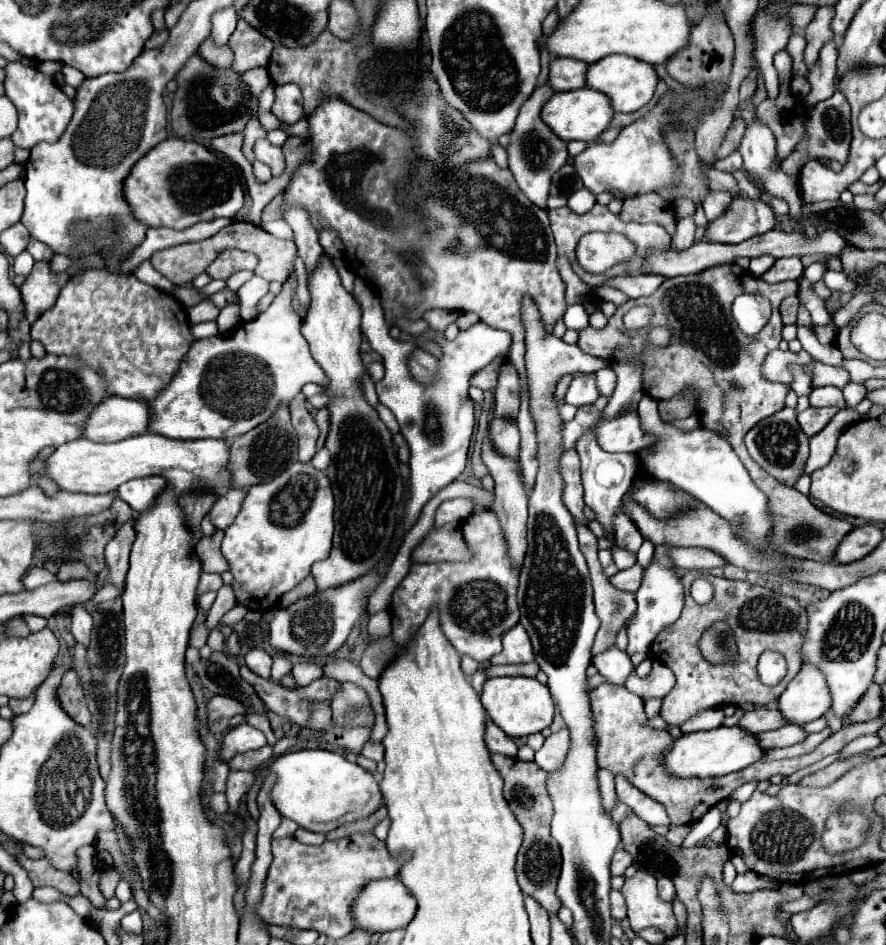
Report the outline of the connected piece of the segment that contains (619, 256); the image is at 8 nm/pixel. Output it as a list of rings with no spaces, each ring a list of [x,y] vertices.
[[[591,232],[577,246],[577,260],[589,272],[605,272],[613,264],[627,262],[635,254],[633,244],[621,234]]]

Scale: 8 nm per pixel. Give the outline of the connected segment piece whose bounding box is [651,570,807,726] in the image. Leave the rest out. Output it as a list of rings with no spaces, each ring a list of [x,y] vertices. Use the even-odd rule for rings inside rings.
[[[687,572],[683,576],[683,588],[685,588],[685,608],[677,624],[665,628],[653,642],[651,652],[675,674],[677,682],[673,690],[665,696],[661,706],[661,718],[671,726],[681,726],[691,716],[707,710],[707,708],[719,708],[725,704],[759,704],[767,706],[779,700],[779,696],[785,692],[787,684],[795,678],[795,674],[801,668],[801,646],[803,636],[807,630],[807,610],[789,596],[783,596],[775,590],[753,586],[743,580],[727,580],[717,576],[705,576],[713,588],[715,596],[709,604],[699,606],[691,594],[691,582],[699,578],[701,572]],[[715,622],[725,622],[731,626],[735,640],[739,642],[739,654],[725,664],[713,666],[707,662],[699,650],[699,638],[705,632],[705,628],[713,626]],[[765,650],[777,650],[781,652],[787,662],[787,676],[781,682],[781,686],[763,686],[757,680],[757,660]]]

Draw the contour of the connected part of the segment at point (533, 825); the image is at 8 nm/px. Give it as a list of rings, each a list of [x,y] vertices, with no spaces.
[[[491,754],[491,762],[505,780],[505,790],[503,790],[505,800],[525,832],[521,850],[517,854],[517,868],[515,868],[519,886],[521,886],[523,894],[537,898],[537,902],[541,902],[541,906],[545,906],[545,910],[549,914],[553,914],[561,908],[561,902],[555,894],[557,878],[561,872],[561,852],[559,852],[559,844],[549,834],[553,806],[551,806],[551,798],[545,790],[547,772],[541,770],[535,762],[523,762],[519,758],[507,758],[501,754]]]

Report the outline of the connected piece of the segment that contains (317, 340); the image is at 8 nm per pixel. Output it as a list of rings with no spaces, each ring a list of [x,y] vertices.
[[[321,254],[307,278],[307,288],[311,304],[301,334],[309,342],[315,362],[331,380],[325,388],[325,394],[331,396],[331,404],[327,406],[331,412],[331,430],[325,446],[333,458],[327,476],[331,478],[335,494],[335,536],[329,558],[311,568],[317,590],[329,590],[363,578],[385,558],[395,534],[395,510],[403,498],[403,480],[393,452],[391,432],[377,416],[377,410],[365,402],[359,388],[359,376],[365,374],[359,356],[359,344],[363,340],[359,328],[361,308],[341,286],[331,256]]]

